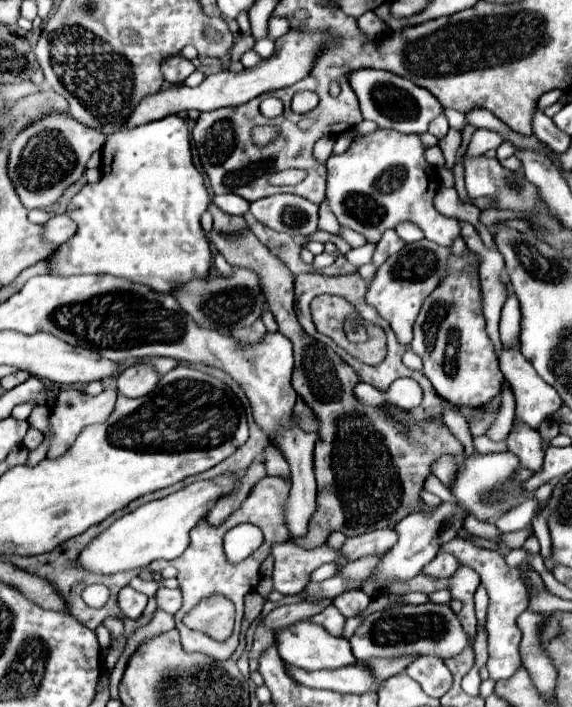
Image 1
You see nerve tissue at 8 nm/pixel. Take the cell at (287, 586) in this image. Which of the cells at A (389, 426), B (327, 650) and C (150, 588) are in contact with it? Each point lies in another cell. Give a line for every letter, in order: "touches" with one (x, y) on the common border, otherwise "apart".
A: touches (306, 548)
B: apart
C: apart

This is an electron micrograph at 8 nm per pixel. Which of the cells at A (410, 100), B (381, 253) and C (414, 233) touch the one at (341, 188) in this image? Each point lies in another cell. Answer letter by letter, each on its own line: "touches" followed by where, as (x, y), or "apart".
A: touches (398, 131)
B: touches (383, 233)
C: touches (412, 223)

